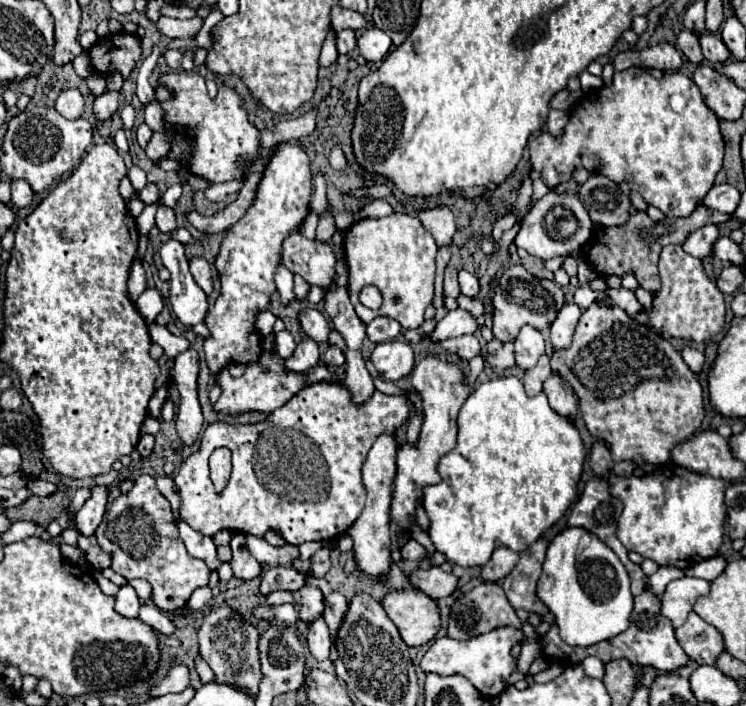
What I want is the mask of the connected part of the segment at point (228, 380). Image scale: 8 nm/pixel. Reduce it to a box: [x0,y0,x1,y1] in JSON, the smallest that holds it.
[214,338,310,416]

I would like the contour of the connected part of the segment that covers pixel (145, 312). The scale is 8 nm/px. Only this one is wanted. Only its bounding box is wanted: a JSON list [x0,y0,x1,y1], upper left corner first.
[136,290,162,322]

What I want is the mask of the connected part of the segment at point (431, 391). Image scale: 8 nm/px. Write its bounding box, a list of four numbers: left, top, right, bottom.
[390,356,472,530]

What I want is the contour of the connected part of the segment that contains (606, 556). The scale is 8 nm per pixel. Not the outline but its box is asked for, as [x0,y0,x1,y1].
[538,526,634,646]

